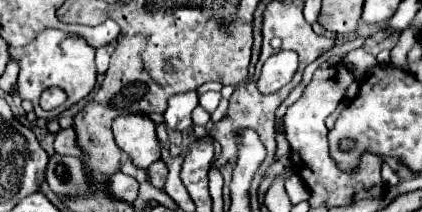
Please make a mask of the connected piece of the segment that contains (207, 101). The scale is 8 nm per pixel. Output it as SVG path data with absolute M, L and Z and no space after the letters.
M209 91L199 95L199 104L211 113L217 108L221 98L221 93Z

